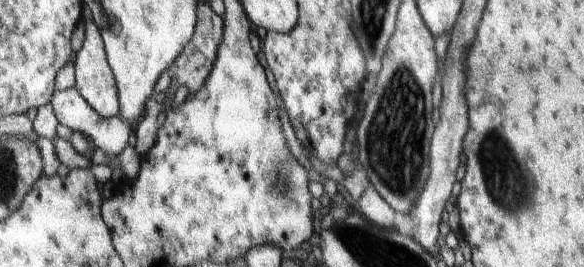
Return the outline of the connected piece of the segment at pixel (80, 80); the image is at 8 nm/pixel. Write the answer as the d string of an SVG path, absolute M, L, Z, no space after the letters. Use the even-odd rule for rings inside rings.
M83 20L84 22L84 44L76 53L74 60L75 86L78 94L86 100L88 106L97 112L102 118L109 119L120 116L120 104L118 102L118 92L116 82L106 58L106 52L101 34L93 20Z

